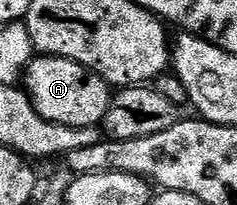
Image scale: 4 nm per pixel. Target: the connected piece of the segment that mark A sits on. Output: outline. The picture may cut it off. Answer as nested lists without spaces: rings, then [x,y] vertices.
[[[38,54],[32,58],[23,74],[23,87],[33,107],[43,118],[72,127],[97,127],[104,124],[109,102],[114,96],[103,77],[58,55]]]

